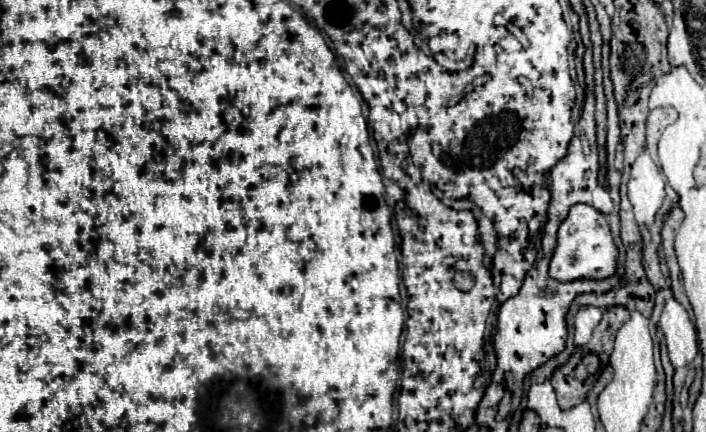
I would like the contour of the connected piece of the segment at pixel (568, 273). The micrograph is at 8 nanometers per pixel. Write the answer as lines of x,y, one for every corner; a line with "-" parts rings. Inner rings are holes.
579,203
574,205
557,233
557,245
549,264
549,276
560,282
572,280
604,280
614,276
618,266
618,248
614,244
608,220
594,207

